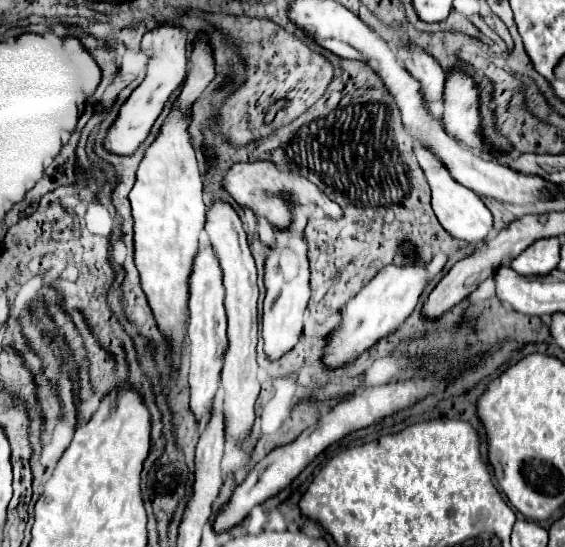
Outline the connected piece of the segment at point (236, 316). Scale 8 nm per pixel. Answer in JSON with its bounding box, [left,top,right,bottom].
[204,201,260,441]

